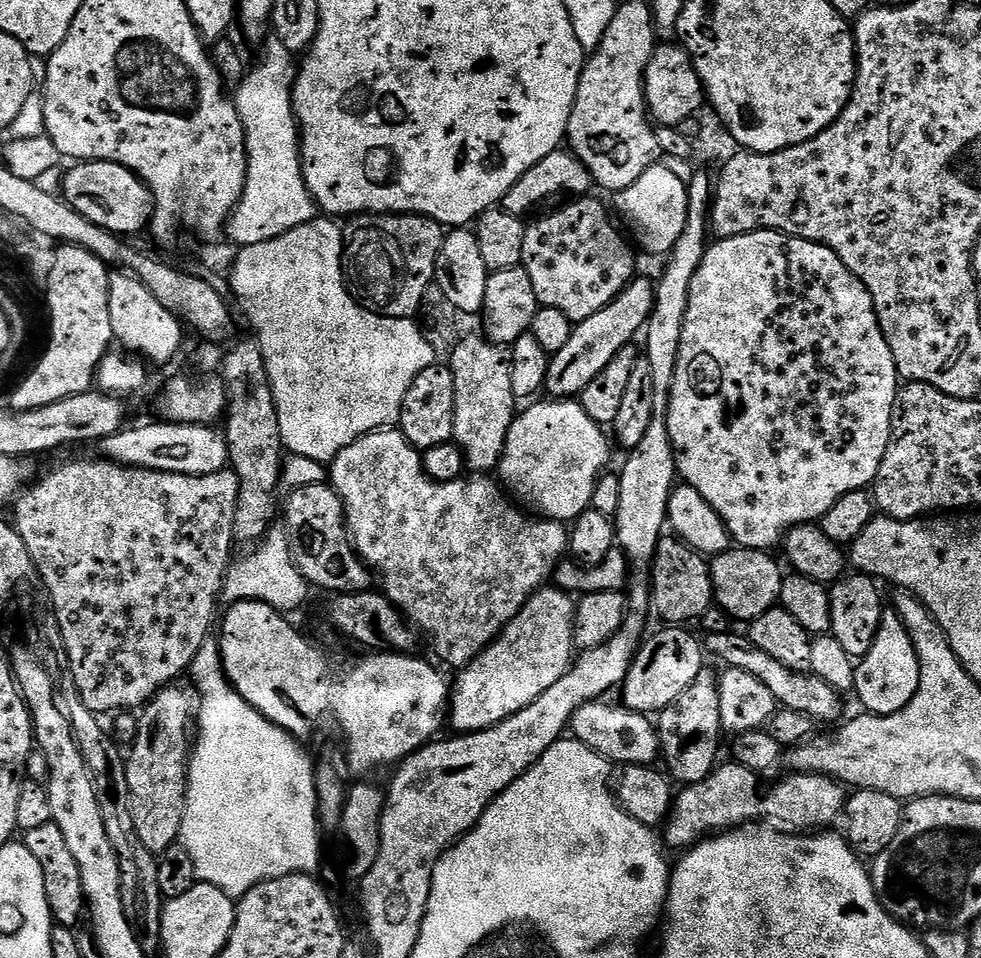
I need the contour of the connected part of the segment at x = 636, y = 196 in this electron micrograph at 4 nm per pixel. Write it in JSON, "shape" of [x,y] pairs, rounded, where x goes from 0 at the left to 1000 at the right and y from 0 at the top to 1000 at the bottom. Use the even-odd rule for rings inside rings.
{"shape":[[[670,169],[646,190],[646,194],[635,196],[627,201],[627,220],[636,224],[638,233],[644,237],[648,245],[647,254],[657,259],[665,267],[680,268],[685,258],[695,248],[695,240],[699,240],[699,223],[701,222],[701,194],[698,185],[693,185],[677,169]]]}

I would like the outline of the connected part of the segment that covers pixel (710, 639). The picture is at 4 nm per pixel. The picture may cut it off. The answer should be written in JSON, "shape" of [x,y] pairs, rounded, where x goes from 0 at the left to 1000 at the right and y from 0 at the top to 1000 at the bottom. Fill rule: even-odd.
{"shape":[[[745,659],[736,662],[724,661],[717,665],[716,671],[725,684],[727,681],[732,688],[739,689],[742,697],[756,697],[769,708],[776,710],[789,724],[792,736],[822,745],[830,754],[857,751],[857,748],[855,749],[857,723],[842,716],[842,712],[838,712],[838,708],[829,706],[820,699],[802,697],[797,691],[785,687],[785,683],[769,675],[766,668],[757,663],[754,663],[755,665],[748,663]]]}

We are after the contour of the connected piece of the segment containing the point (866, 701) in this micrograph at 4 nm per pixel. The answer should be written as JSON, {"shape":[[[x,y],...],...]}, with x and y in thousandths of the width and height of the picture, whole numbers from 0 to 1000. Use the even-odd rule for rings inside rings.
{"shape":[[[911,637],[902,638],[899,649],[895,653],[895,662],[891,666],[891,674],[883,684],[876,686],[873,694],[873,716],[871,727],[877,730],[882,744],[890,747],[906,747],[915,745],[936,724],[938,696],[936,683],[932,678],[932,670],[928,670],[928,662],[919,649],[919,645]]]}

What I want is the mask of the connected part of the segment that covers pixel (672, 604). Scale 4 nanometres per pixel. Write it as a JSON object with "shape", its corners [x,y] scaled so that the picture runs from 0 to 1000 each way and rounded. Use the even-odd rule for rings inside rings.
{"shape":[[[685,557],[674,559],[669,571],[669,584],[665,587],[665,629],[668,642],[673,642],[681,653],[704,652],[704,647],[713,648],[728,630],[723,586]]]}

